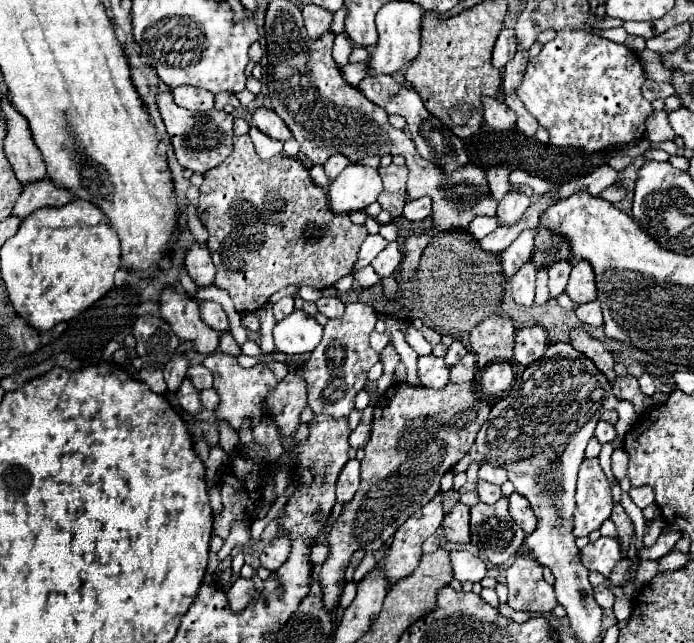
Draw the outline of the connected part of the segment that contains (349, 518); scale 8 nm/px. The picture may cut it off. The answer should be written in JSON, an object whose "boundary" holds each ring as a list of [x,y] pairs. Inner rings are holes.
{"boundary":[[[467,354],[459,360],[449,374],[449,382],[443,390],[431,390],[425,386],[413,386],[407,382],[395,382],[385,390],[373,410],[373,432],[371,440],[365,446],[365,458],[361,462],[361,488],[351,500],[341,508],[341,514],[329,528],[329,544],[331,556],[319,568],[319,584],[323,588],[323,608],[327,612],[337,610],[343,588],[345,588],[345,570],[349,566],[349,558],[355,550],[379,550],[391,542],[395,530],[419,508],[433,500],[439,492],[439,480],[449,468],[459,462],[469,448],[473,446],[479,428],[485,424],[493,404],[481,396],[477,390],[477,374],[479,368],[475,364],[475,354]]]}

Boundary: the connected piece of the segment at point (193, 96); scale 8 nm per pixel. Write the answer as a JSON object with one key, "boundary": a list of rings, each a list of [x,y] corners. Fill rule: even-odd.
{"boundary":[[[177,86],[173,90],[173,100],[181,108],[195,110],[195,112],[209,112],[215,104],[215,94],[201,90],[201,88],[191,88],[191,86]]]}

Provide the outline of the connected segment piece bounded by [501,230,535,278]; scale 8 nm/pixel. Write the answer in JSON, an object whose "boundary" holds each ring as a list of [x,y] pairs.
{"boundary":[[[527,230],[527,232],[521,232],[521,236],[507,248],[501,252],[501,264],[503,264],[503,274],[507,278],[515,276],[517,270],[531,258],[531,252],[533,252],[533,238],[535,238],[535,232]]]}

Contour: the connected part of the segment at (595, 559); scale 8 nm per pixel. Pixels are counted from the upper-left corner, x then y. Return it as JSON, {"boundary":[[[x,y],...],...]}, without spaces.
{"boundary":[[[601,536],[597,542],[587,544],[579,554],[587,570],[601,572],[605,578],[609,576],[611,568],[615,568],[615,564],[621,560],[619,542],[617,538],[609,538],[609,536]]]}

